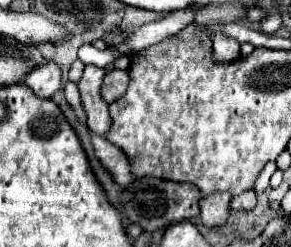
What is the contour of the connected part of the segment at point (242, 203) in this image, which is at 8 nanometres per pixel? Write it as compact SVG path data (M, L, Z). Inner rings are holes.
M247 190L245 194L239 194L231 200L231 210L253 210L255 202L255 190Z

